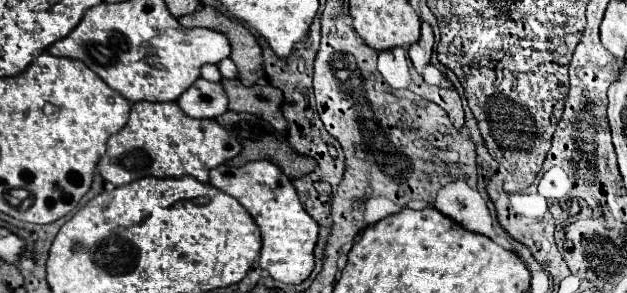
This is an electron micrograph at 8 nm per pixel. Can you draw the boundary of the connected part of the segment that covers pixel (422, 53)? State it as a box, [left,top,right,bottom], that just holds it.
[409,22,433,74]

